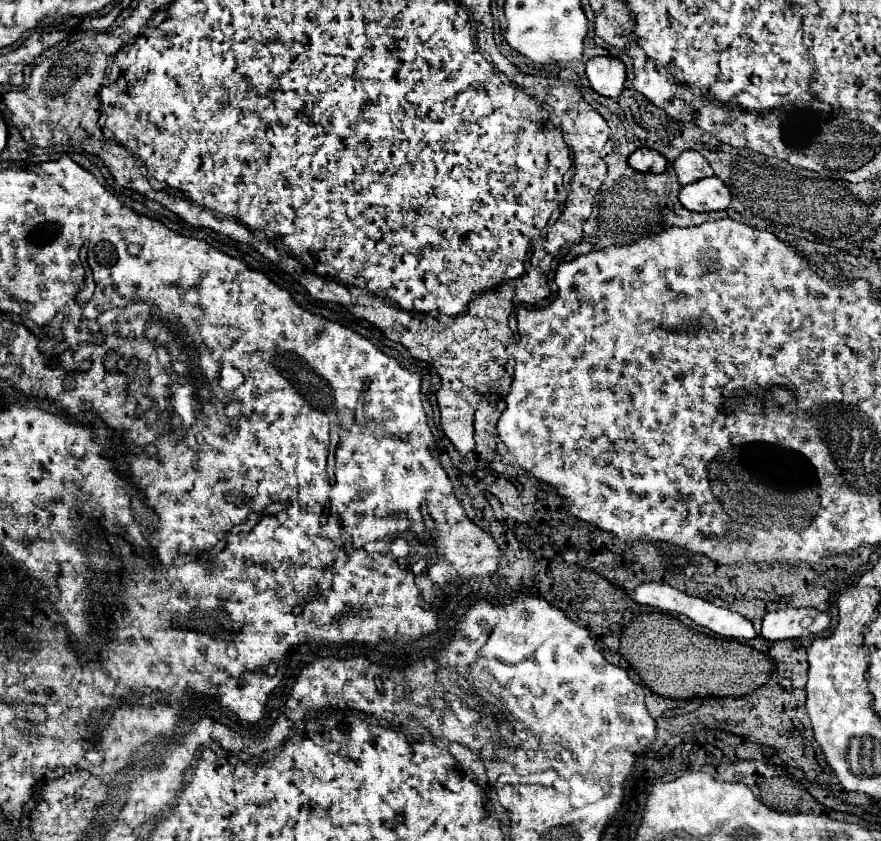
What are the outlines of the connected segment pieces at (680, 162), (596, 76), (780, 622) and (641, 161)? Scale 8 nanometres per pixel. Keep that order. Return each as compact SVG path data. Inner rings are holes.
M683 151L675 163L673 169L677 173L677 179L681 185L689 185L693 181L699 181L703 177L711 177L715 175L713 169L709 167L709 163L705 161L705 157L697 151Z
M593 57L587 61L587 79L595 93L617 99L625 83L625 65L615 57Z
M783 609L763 617L761 637L767 641L783 641L803 635L821 635L829 625L829 615L817 609Z
M641 147L629 155L629 165L643 173L661 173L661 171L665 171L667 159L661 153L657 153L655 149Z

